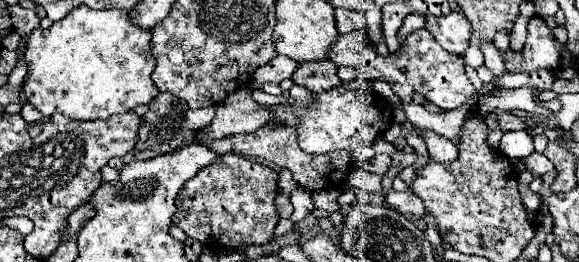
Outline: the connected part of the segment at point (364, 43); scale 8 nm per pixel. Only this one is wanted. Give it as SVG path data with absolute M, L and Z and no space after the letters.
M367 28L351 34L341 34L331 48L331 62L337 66L353 66L363 80L387 82L403 102L411 102L413 94L421 94L441 110L453 110L475 94L475 88L465 74L463 58L445 52L437 42L433 42L433 36L429 36L425 28L411 32L395 52L389 52L385 56L373 48Z

